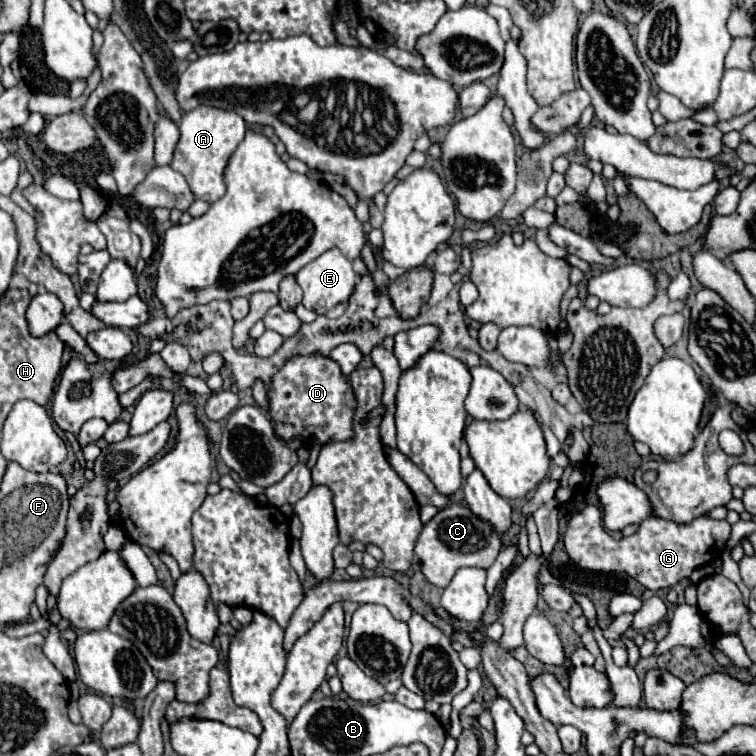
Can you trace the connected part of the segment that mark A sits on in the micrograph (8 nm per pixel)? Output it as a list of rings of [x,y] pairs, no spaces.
[[[197,106],[195,110],[187,112],[179,124],[179,144],[175,148],[175,156],[171,168],[181,172],[189,182],[195,198],[201,198],[209,204],[217,202],[225,194],[225,180],[223,172],[229,164],[231,154],[245,138],[247,126],[243,118],[235,112],[213,108],[213,106]]]

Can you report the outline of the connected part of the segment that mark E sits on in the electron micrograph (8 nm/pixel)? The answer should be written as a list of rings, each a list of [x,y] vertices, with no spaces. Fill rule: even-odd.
[[[331,248],[331,250],[323,252],[319,258],[315,258],[313,262],[309,262],[307,266],[303,266],[297,272],[295,280],[297,280],[297,284],[301,286],[301,290],[305,294],[303,296],[303,306],[307,310],[317,312],[317,314],[325,314],[329,308],[349,300],[349,296],[353,294],[353,288],[359,280],[359,274],[353,270],[351,262],[337,248]]]

